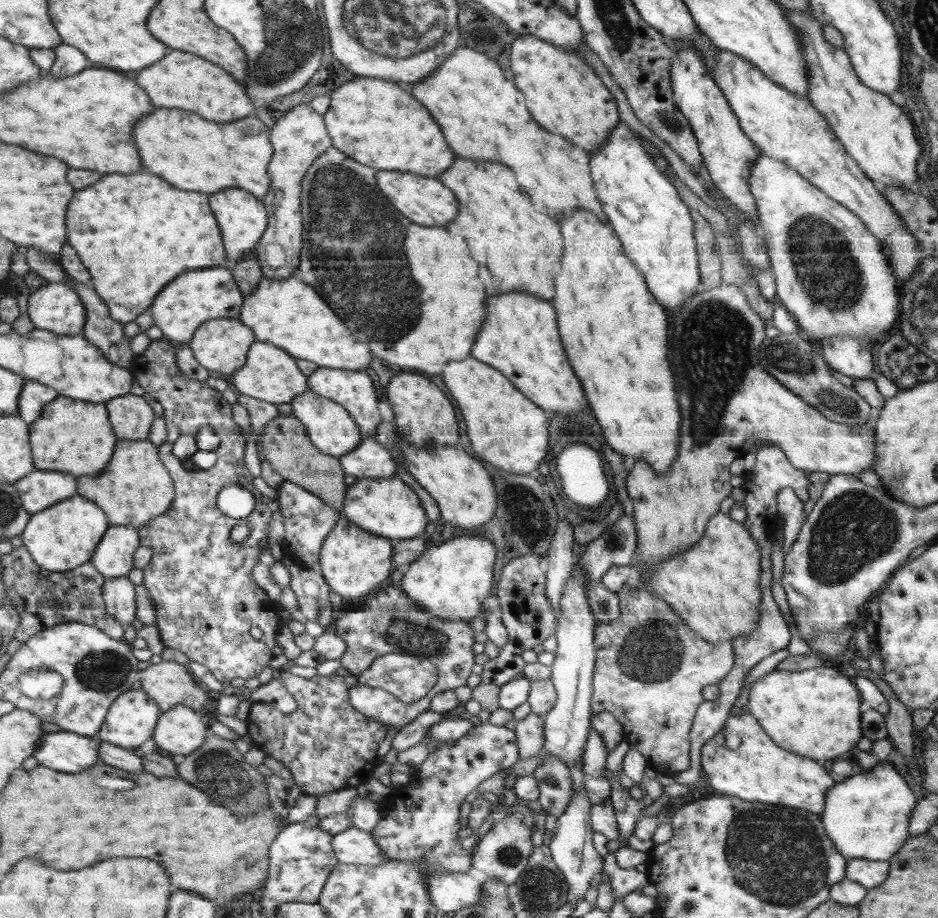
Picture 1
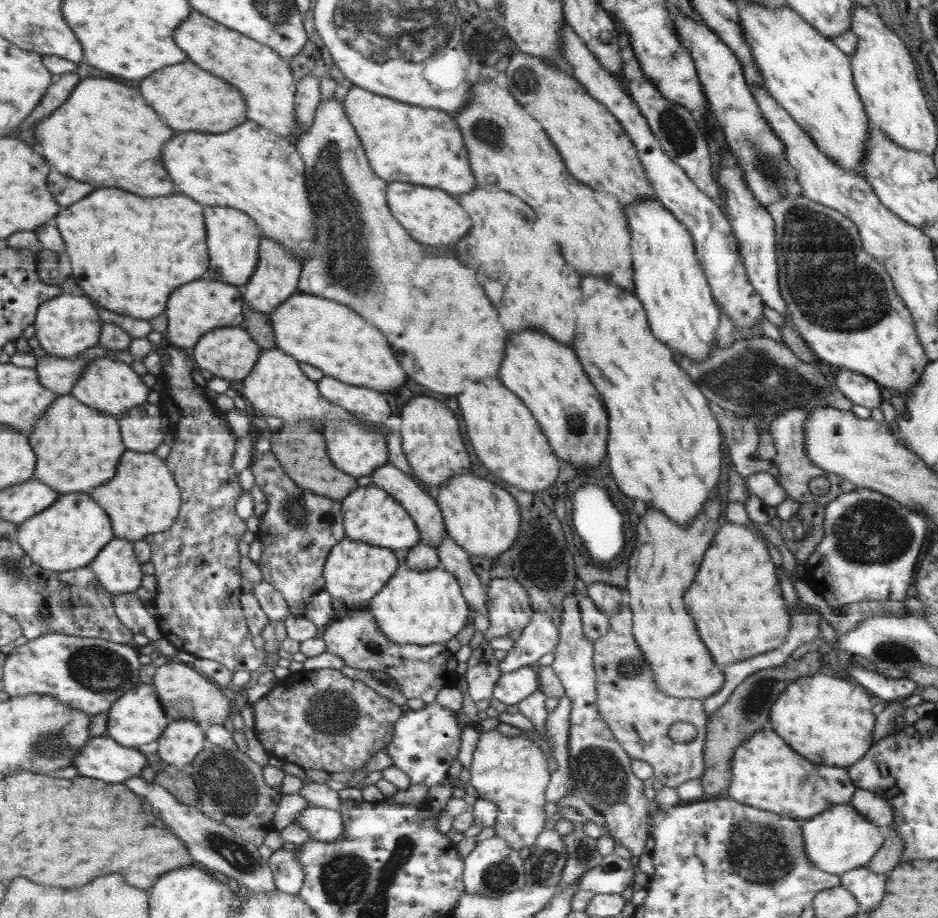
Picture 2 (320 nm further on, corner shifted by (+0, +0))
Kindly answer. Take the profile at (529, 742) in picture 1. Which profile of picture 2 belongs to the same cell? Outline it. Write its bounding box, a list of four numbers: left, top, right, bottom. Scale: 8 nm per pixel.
[470,729,551,850]

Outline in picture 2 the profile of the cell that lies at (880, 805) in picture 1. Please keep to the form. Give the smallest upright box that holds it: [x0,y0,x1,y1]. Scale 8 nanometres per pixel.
[803,804,885,876]

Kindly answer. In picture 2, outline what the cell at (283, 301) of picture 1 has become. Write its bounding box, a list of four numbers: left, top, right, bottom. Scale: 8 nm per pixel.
[270,292,406,393]

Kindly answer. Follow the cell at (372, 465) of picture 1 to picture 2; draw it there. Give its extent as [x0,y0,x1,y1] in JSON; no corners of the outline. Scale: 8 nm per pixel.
[370,463,447,548]

